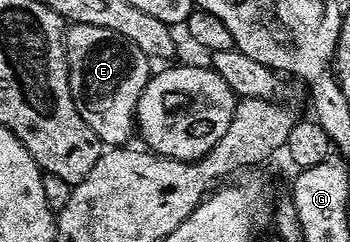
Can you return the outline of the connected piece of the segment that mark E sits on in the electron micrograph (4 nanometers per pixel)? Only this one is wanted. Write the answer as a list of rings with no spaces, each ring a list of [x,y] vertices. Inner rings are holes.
[[[73,23],[64,32],[70,93],[82,121],[94,129],[101,144],[120,149],[136,131],[136,106],[150,78],[150,58],[126,37],[98,25]]]

